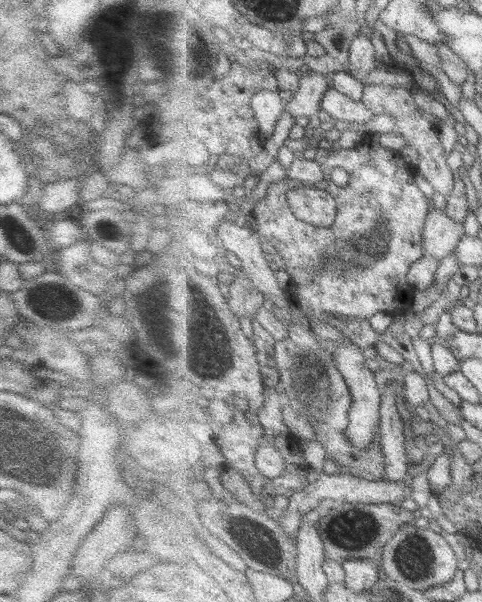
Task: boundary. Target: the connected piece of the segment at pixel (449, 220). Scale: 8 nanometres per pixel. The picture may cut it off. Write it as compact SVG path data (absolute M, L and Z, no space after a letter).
M430 206L430 213L425 222L425 256L438 260L448 258L457 250L458 243L464 237L464 226L450 216L447 210L438 210Z

